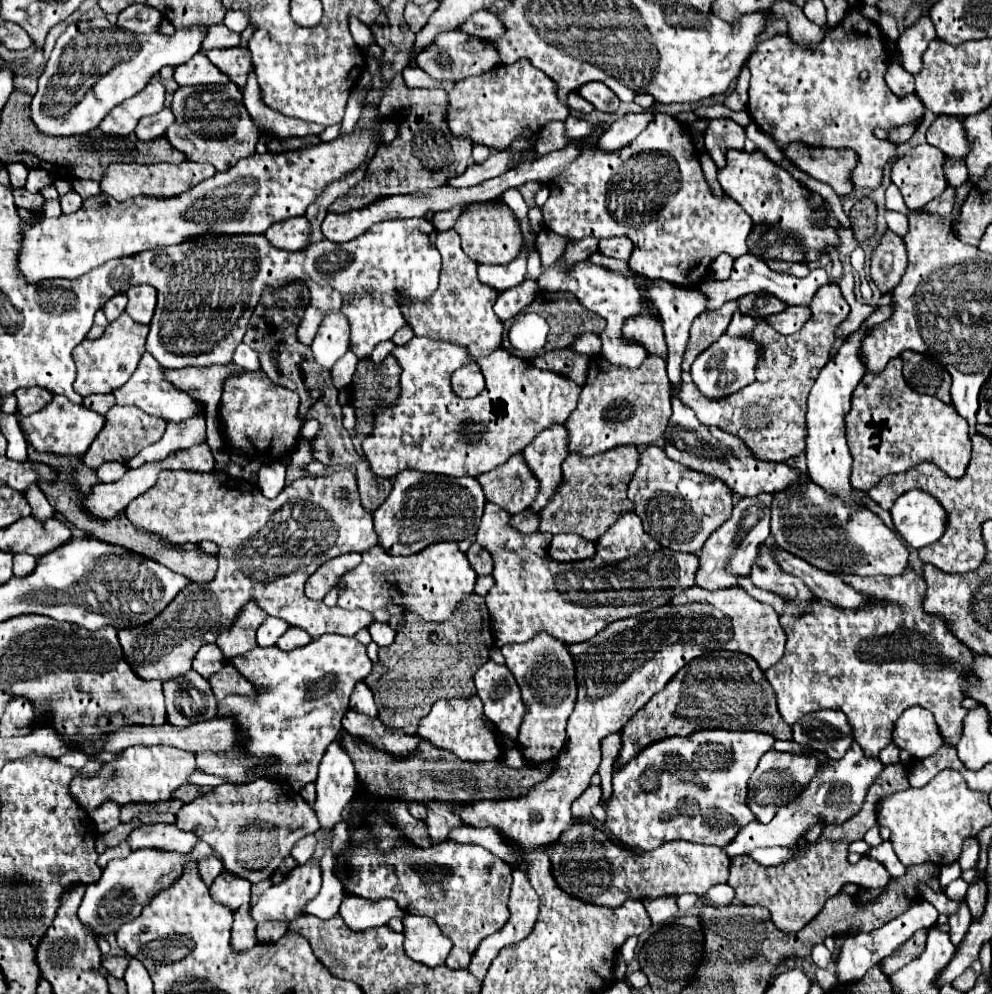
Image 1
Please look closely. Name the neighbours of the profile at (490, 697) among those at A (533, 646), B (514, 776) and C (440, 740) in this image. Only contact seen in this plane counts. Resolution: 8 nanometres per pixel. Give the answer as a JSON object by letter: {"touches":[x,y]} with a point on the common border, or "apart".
{"A":{"touches":[520,697]},"B":"apart","C":{"touches":[482,704]}}

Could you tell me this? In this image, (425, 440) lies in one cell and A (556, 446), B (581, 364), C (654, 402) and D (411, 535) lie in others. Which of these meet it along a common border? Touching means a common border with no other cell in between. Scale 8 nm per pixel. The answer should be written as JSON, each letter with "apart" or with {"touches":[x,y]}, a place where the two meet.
{"A":{"touches":[539,433]},"B":{"touches":[555,372]},"C":{"touches":[575,406]},"D":{"touches":[434,473]}}

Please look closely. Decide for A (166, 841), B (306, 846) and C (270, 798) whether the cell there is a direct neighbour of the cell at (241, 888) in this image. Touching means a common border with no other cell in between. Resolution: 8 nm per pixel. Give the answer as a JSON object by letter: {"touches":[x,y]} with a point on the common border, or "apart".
{"A":"apart","B":"apart","C":{"touches":[237,875]}}

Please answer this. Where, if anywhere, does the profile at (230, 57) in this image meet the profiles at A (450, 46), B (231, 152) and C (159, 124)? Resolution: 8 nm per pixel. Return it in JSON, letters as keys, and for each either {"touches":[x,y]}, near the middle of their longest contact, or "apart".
{"A":"apart","B":{"touches":[235,84]},"C":"apart"}

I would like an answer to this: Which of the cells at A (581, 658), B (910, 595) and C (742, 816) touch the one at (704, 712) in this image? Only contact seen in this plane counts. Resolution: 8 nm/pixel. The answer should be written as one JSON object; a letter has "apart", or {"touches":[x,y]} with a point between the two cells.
{"A":{"touches":[686,664]},"B":{"touches":[776,701]},"C":{"touches":[694,732]}}

